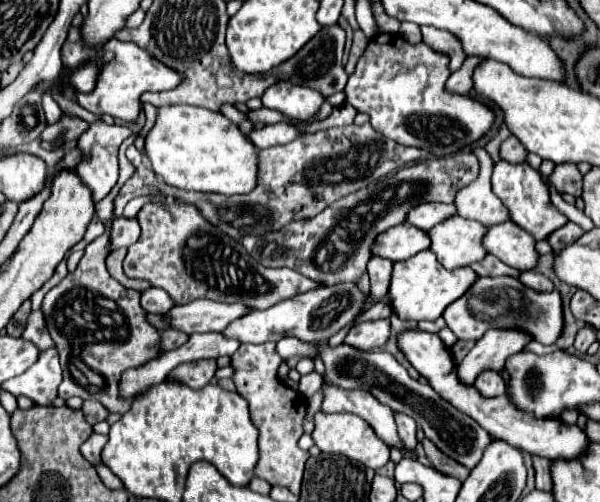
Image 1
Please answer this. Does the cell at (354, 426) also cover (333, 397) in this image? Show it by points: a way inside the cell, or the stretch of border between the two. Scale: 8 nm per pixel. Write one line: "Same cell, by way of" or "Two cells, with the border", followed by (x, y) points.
Two cells, with the border (321, 410), (322, 413), (326, 414), (346, 412), (359, 415), (370, 424), (376, 435), (391, 448)

